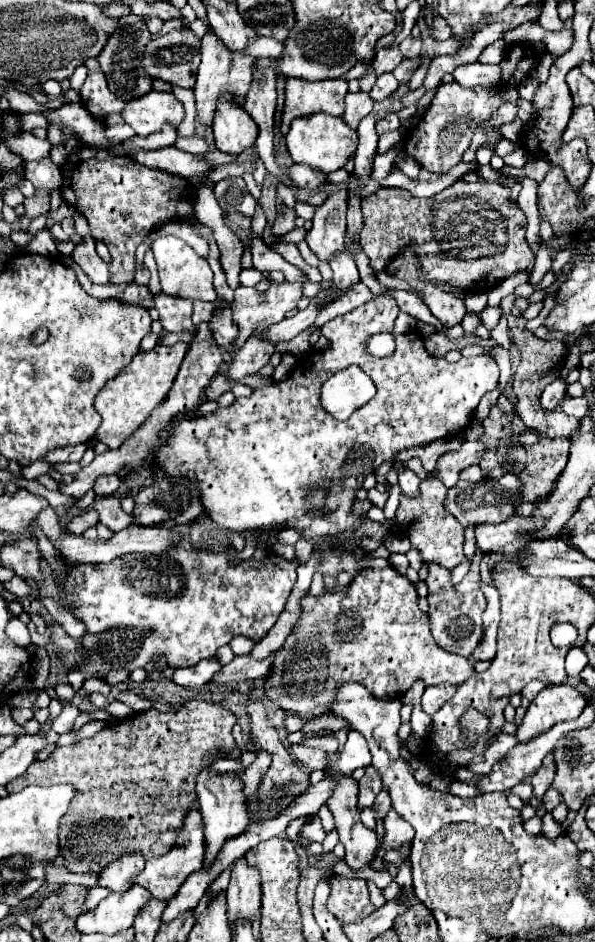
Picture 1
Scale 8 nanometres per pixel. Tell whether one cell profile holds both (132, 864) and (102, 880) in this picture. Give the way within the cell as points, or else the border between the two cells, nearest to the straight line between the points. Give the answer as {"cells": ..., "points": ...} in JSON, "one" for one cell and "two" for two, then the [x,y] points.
{"cells":"one","points":[[115,878]]}

